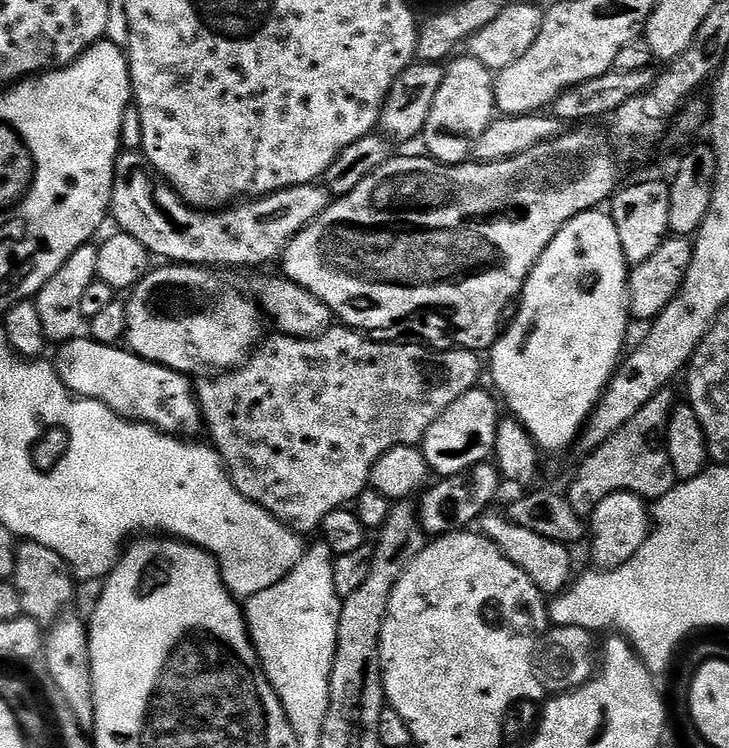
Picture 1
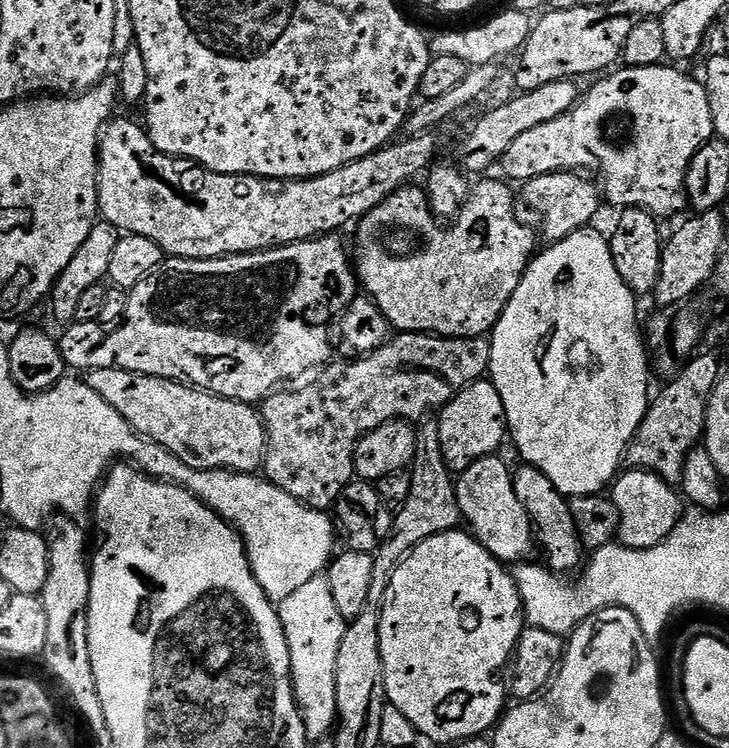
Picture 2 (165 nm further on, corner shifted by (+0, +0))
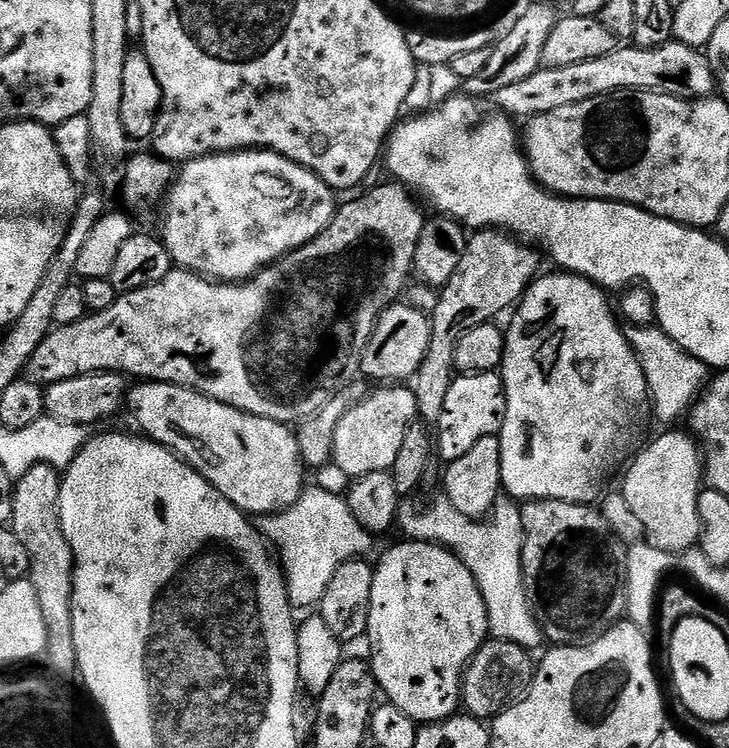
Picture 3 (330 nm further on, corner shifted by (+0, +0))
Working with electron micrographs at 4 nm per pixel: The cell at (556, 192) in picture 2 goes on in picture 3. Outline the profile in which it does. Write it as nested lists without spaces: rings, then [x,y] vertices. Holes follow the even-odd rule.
[[[476,230],[469,235],[466,254],[462,254],[462,262],[458,262],[454,278],[450,278],[450,282],[439,289],[440,301],[436,309],[430,312],[430,350],[426,350],[422,366],[418,366],[410,381],[416,399],[417,417],[425,425],[435,426],[442,418],[446,394],[458,372],[456,347],[461,334],[474,326],[495,321],[500,318],[496,316],[502,315],[504,311],[507,313],[519,301],[541,271],[539,255],[541,253],[535,247],[517,240],[503,230]]]

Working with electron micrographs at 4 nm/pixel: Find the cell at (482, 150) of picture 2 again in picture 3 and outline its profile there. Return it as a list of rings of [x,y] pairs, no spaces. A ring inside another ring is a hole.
[[[387,183],[370,189],[365,196],[360,196],[357,200],[350,201],[349,204],[341,203],[337,207],[336,216],[330,222],[330,226],[326,226],[326,230],[322,230],[318,238],[314,238],[298,250],[289,252],[281,260],[275,260],[270,267],[262,269],[251,280],[217,282],[209,280],[206,276],[200,276],[196,272],[189,272],[186,268],[173,267],[172,272],[166,274],[166,278],[162,278],[162,282],[154,282],[150,286],[142,286],[133,292],[117,295],[114,306],[110,306],[110,310],[84,316],[73,324],[53,327],[42,342],[42,346],[38,346],[34,354],[30,354],[30,362],[26,369],[27,380],[47,386],[66,382],[66,378],[85,376],[91,372],[118,372],[125,377],[139,378],[144,382],[192,388],[196,392],[201,392],[203,396],[209,396],[218,402],[234,406],[238,410],[250,413],[251,416],[270,418],[278,421],[279,424],[292,426],[297,422],[307,420],[310,416],[315,416],[321,408],[326,407],[332,401],[335,393],[345,391],[349,387],[348,383],[360,376],[360,359],[366,350],[366,342],[370,342],[370,334],[374,334],[374,326],[378,318],[390,305],[401,299],[400,291],[403,290],[408,275],[411,277],[414,272],[412,267],[414,250],[418,246],[418,238],[424,229],[426,212],[423,207],[416,208],[417,201],[399,183]]]

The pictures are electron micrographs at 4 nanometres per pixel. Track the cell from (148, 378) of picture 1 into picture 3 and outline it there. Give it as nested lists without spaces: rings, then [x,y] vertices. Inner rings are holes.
[[[136,382],[129,387],[126,412],[136,419],[141,428],[137,429],[147,439],[176,453],[242,513],[259,518],[285,512],[306,487],[300,441],[287,424],[251,416],[192,388],[155,382]]]

